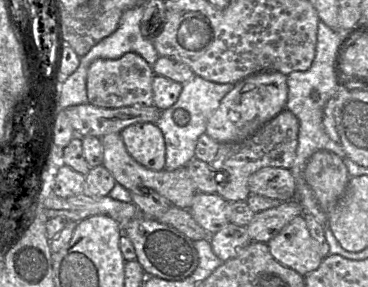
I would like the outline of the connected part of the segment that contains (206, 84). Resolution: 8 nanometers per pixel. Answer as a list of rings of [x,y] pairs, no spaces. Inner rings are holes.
[[[195,75],[183,84],[177,101],[161,112],[154,123],[162,132],[165,142],[165,169],[173,171],[185,167],[195,158],[195,147],[198,138],[205,133],[208,120],[218,109],[221,100],[234,87],[234,84],[219,84]]]

